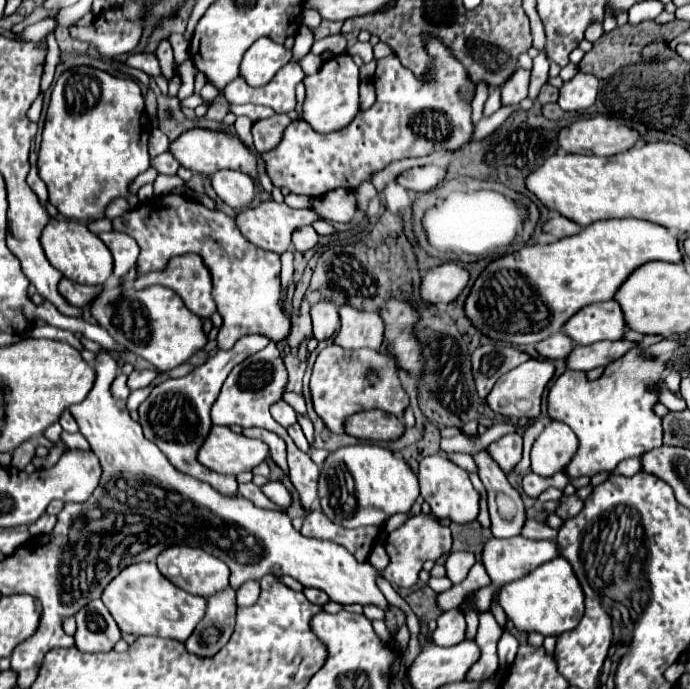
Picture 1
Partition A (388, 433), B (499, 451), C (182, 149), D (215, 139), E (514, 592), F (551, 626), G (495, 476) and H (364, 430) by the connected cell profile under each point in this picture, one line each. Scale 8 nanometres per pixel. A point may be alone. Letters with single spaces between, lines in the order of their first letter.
A H
B
C D
E F
G

